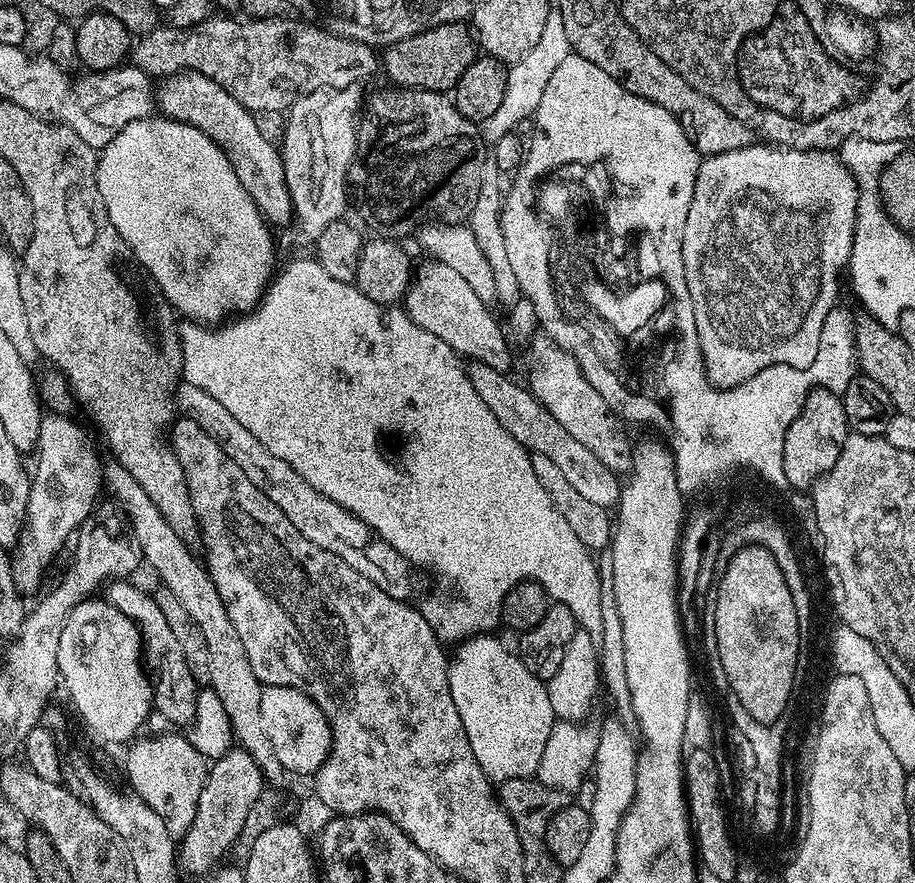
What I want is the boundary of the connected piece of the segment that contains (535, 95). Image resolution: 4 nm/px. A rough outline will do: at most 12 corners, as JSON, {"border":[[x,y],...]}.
{"border":[[562,14],[509,67],[506,95],[482,125],[495,142],[538,110],[571,55]]}

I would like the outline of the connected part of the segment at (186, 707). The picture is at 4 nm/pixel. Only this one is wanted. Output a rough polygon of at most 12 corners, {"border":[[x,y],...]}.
{"border":[[116,578],[107,603],[140,629],[152,702],[172,724],[196,717],[197,673],[155,595]]}

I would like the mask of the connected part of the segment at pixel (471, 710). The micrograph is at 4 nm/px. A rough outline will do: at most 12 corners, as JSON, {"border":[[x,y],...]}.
{"border":[[496,634],[459,641],[450,698],[493,782],[535,777],[558,717]]}

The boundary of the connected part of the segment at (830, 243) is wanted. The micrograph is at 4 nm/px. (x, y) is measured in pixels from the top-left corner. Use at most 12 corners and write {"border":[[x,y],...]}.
{"border":[[839,155],[699,161],[682,234],[704,375],[809,368],[852,253]]}

